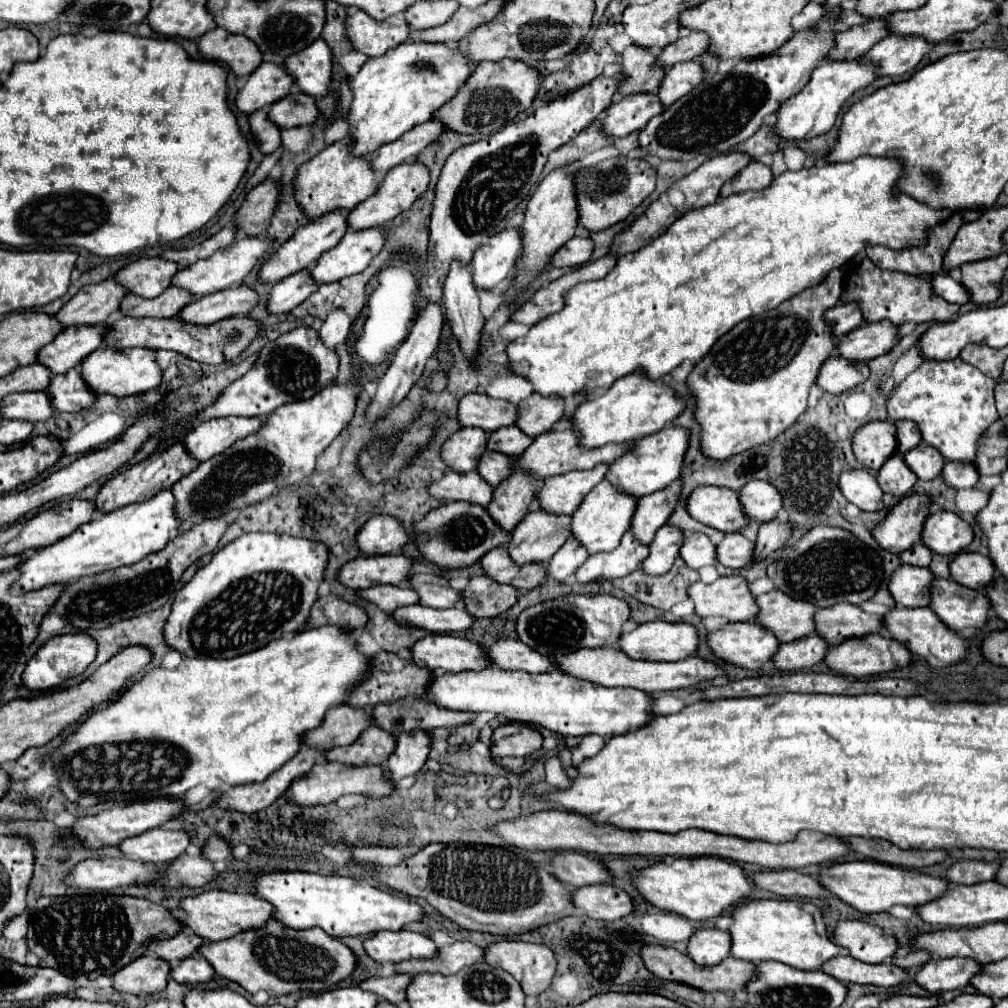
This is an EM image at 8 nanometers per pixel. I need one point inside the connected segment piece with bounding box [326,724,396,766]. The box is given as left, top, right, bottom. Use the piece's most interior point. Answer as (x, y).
(375, 745)

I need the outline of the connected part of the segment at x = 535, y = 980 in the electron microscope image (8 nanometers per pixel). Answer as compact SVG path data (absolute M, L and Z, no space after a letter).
M500 940L492 942L484 950L484 960L490 966L500 966L508 974L512 974L526 996L542 994L544 990L548 990L556 974L554 952L544 944Z

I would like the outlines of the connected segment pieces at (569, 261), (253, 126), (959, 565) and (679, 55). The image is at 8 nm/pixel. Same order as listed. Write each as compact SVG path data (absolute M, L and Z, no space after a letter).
M574 236L570 238L552 258L552 266L558 268L574 268L580 264L586 264L592 256L594 240L588 236Z
M266 110L252 112L248 116L248 124L262 154L272 154L274 150L280 148L280 128L268 120Z
M962 552L950 562L952 578L958 584L974 590L984 590L994 578L994 570L994 562L990 562L988 556L978 552Z
M682 32L676 42L666 46L658 54L656 64L664 66L664 68L670 68L678 62L696 60L698 56L702 56L706 52L706 46L708 46L708 36L706 34L702 34L702 32Z

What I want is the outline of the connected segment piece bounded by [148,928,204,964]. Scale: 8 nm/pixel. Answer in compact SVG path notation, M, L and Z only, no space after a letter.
M184 928L174 938L168 938L168 940L162 940L162 942L150 942L148 952L156 954L158 958L164 958L170 964L176 964L182 958L194 956L202 942L204 940L200 936L196 936L194 932L190 932L190 928Z

